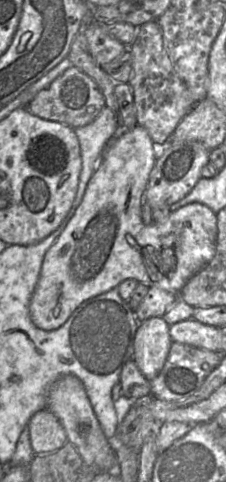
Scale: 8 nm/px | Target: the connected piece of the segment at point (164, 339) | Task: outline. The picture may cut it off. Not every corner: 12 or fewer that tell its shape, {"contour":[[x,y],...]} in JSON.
{"contour":[[162,317],[139,323],[133,360],[151,381],[173,343]]}

